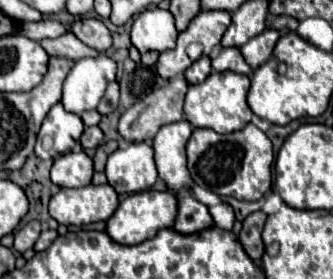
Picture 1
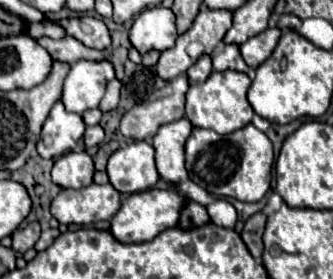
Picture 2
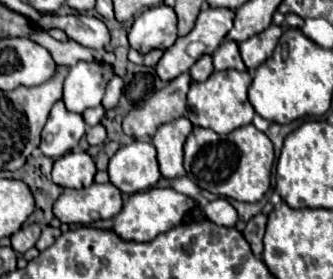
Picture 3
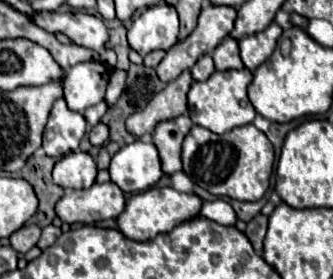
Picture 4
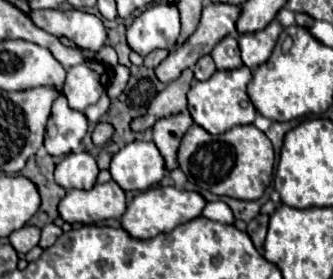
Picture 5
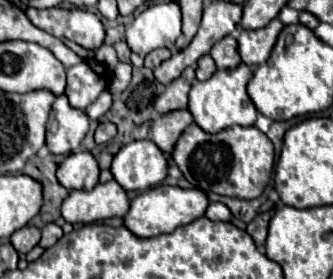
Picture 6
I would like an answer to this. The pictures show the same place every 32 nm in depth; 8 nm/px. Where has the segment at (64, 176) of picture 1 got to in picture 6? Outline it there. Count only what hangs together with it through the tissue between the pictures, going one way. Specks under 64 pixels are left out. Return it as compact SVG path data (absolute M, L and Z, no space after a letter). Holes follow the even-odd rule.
M90 152L70 154L56 170L58 182L68 190L92 190L98 184L98 162Z

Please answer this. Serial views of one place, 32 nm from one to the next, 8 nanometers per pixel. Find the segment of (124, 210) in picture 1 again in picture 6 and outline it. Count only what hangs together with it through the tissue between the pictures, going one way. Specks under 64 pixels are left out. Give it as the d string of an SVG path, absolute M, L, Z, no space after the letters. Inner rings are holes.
M156 186L148 192L138 194L130 210L124 216L124 226L138 238L152 238L158 234L170 234L182 224L190 224L196 218L204 216L204 210L208 206L208 198L202 190L186 190L180 186Z

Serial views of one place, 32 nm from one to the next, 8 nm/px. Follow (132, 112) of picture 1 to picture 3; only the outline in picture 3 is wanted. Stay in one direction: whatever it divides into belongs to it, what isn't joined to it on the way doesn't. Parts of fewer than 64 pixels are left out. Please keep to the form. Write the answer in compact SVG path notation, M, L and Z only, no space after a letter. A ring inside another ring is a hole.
M180 74L176 80L168 82L162 90L152 94L144 102L144 106L132 108L122 120L124 134L136 140L144 136L154 136L160 124L166 124L184 116L188 86L190 86L190 76Z

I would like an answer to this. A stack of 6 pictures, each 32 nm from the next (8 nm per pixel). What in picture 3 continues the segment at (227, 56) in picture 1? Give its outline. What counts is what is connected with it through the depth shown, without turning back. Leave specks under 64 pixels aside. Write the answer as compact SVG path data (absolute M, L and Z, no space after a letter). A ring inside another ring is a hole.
M222 42L222 46L212 54L214 70L248 70L240 58L236 42Z

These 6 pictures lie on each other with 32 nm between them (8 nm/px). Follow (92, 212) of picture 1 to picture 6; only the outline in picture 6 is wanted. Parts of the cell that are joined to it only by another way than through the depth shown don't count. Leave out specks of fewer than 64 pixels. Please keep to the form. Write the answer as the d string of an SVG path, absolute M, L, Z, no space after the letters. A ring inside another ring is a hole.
M110 180L106 184L96 184L92 190L72 190L62 202L62 218L70 224L92 224L106 218L122 218L130 208L126 190Z

